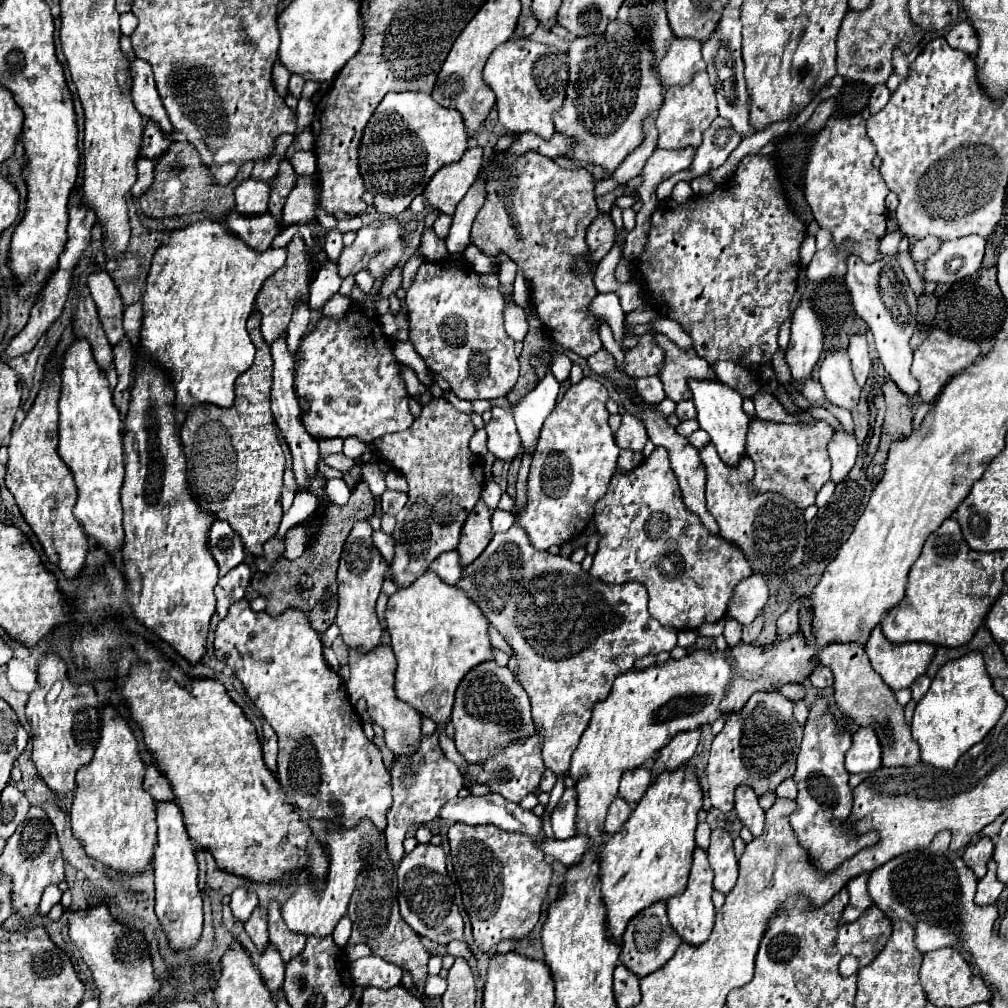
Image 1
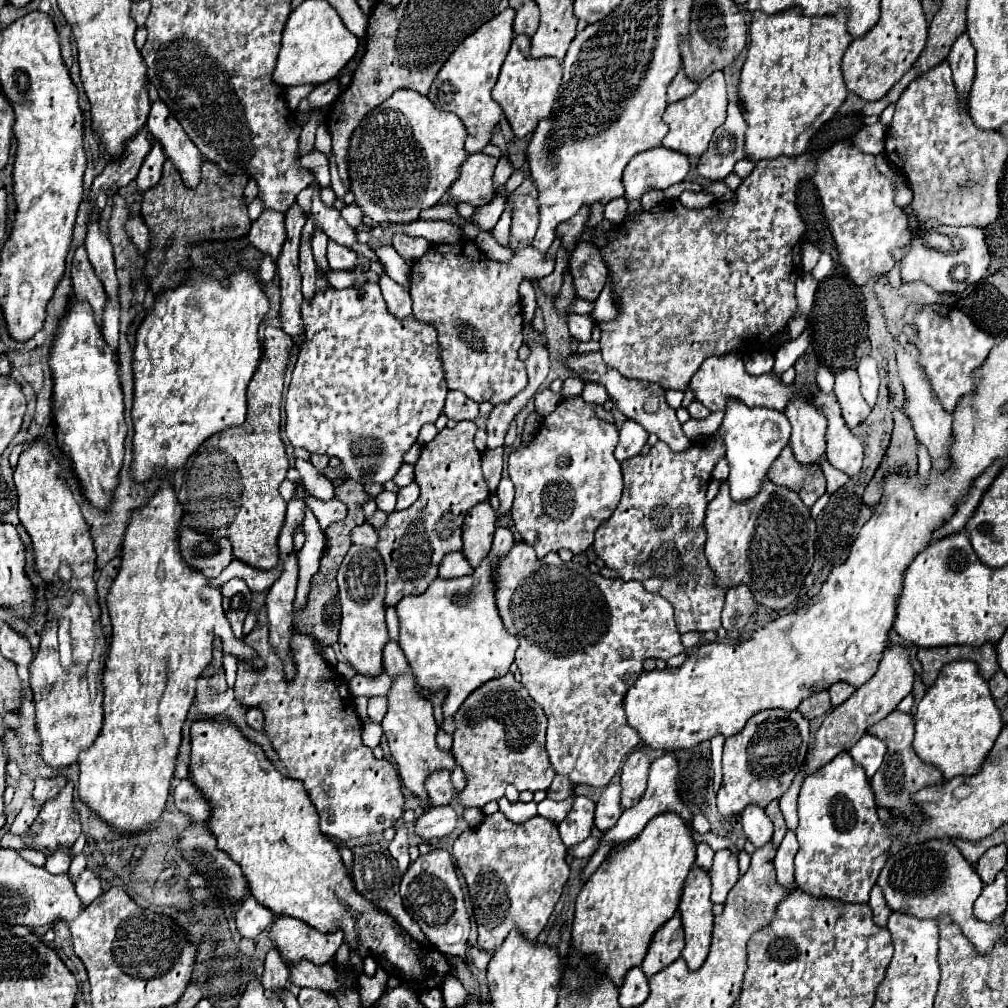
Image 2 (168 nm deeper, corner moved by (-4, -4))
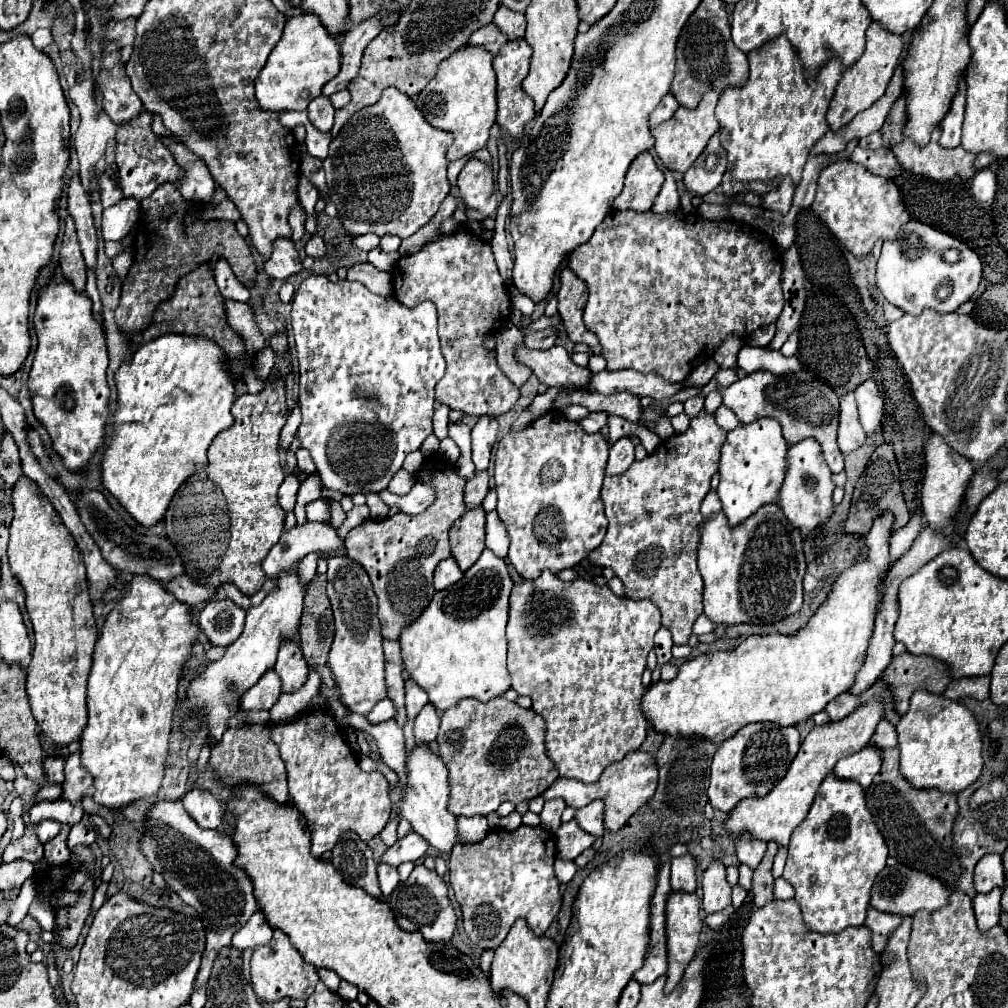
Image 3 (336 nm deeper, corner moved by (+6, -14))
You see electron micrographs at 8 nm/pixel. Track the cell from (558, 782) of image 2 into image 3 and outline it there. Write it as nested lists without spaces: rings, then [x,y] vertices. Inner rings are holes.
[[[552,798],[552,800],[546,800],[544,804],[544,810],[540,812],[540,820],[542,820],[542,828],[550,830],[550,832],[556,832],[560,828],[560,816],[562,816],[562,810],[566,808],[566,802],[562,798]]]

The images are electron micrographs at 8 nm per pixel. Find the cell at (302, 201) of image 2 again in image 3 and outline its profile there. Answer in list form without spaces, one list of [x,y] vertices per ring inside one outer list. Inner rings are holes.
[[[298,206],[298,208],[294,208],[294,212],[290,214],[290,228],[292,228],[292,240],[294,242],[298,242],[298,240],[302,240],[302,236],[304,236],[304,222],[306,222],[306,214],[304,214],[304,208],[302,206]]]

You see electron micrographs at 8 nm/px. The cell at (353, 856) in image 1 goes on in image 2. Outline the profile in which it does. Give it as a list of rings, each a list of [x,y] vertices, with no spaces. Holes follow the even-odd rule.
[[[278,916],[270,928],[270,938],[274,938],[272,944],[280,950],[286,962],[308,958],[318,966],[328,962],[344,942],[342,930],[320,934],[318,930],[310,930],[306,922],[292,916]]]

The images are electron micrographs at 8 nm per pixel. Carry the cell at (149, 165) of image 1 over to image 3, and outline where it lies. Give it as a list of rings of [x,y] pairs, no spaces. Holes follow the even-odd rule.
[[[142,110],[134,120],[120,124],[116,130],[116,168],[118,168],[118,186],[126,198],[136,198],[138,202],[148,198],[160,184],[178,182],[182,178],[182,168],[176,164],[172,152],[164,142],[152,132],[152,116],[148,110]]]

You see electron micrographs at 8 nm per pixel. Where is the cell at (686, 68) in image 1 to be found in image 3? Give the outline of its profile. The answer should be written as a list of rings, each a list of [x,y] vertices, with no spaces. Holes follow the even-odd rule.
[[[666,94],[666,96],[662,98],[662,102],[656,106],[656,110],[650,114],[648,124],[650,124],[650,126],[658,126],[660,122],[670,120],[672,114],[674,114],[676,110],[678,110],[678,102],[676,102],[676,98],[674,98],[672,94]]]

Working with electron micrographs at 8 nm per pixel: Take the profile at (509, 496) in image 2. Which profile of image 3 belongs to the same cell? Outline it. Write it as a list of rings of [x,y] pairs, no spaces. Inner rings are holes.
[[[488,512],[486,516],[486,548],[492,550],[496,556],[506,558],[508,554],[508,532],[504,522],[498,518],[496,512]]]

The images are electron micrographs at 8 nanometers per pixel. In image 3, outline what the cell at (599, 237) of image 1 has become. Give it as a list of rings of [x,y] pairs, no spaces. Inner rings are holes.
[[[564,268],[560,272],[560,290],[556,298],[558,298],[558,314],[568,332],[568,338],[572,342],[588,344],[590,354],[602,354],[598,336],[594,336],[594,332],[590,332],[582,322],[582,312],[588,298],[586,282],[578,278],[570,268]]]

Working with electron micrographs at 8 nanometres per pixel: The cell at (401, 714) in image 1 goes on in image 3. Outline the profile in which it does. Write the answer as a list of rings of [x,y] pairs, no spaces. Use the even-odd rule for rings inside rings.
[[[416,746],[408,758],[408,792],[404,804],[398,806],[398,812],[412,824],[416,834],[428,840],[442,854],[450,854],[456,844],[460,844],[456,816],[448,812],[450,784],[448,784],[448,768],[442,764],[442,758],[432,754],[428,746]]]

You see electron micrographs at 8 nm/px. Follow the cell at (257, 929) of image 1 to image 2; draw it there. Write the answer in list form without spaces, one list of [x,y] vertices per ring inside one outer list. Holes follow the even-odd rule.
[[[270,948],[264,962],[264,974],[262,974],[262,986],[266,988],[266,994],[270,990],[282,990],[288,984],[288,968],[284,964],[284,958],[280,958],[280,952],[276,948]]]

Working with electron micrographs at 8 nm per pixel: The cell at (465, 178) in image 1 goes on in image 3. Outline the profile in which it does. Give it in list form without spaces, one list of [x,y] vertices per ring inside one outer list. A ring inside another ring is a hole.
[[[468,160],[458,176],[460,200],[484,216],[494,214],[498,208],[498,200],[490,200],[494,192],[494,170],[490,164],[482,160]]]

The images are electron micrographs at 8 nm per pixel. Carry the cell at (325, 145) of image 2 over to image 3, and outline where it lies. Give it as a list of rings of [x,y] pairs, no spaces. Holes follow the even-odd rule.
[[[302,14],[288,18],[280,42],[272,48],[266,66],[256,80],[256,100],[262,110],[286,112],[286,110],[306,110],[310,100],[302,100],[300,92],[310,90],[310,98],[322,94],[322,88],[340,72],[340,46],[322,28],[314,14]]]

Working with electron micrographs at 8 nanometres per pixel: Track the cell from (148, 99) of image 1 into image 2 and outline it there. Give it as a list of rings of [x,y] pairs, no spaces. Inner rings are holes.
[[[156,100],[152,104],[146,130],[162,144],[166,156],[174,162],[174,166],[180,170],[186,186],[196,186],[200,180],[200,164],[202,154],[192,144],[192,140],[182,130],[180,122],[170,114],[170,110],[164,106],[162,100]]]

